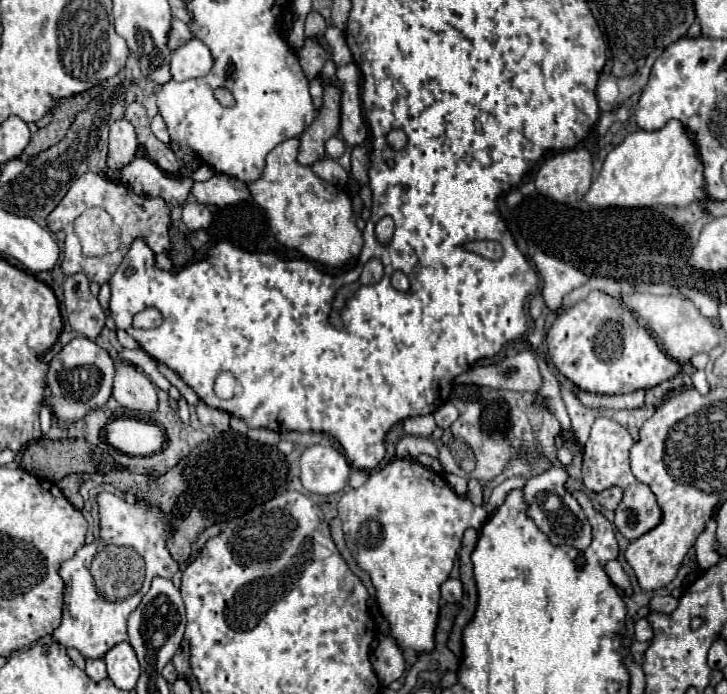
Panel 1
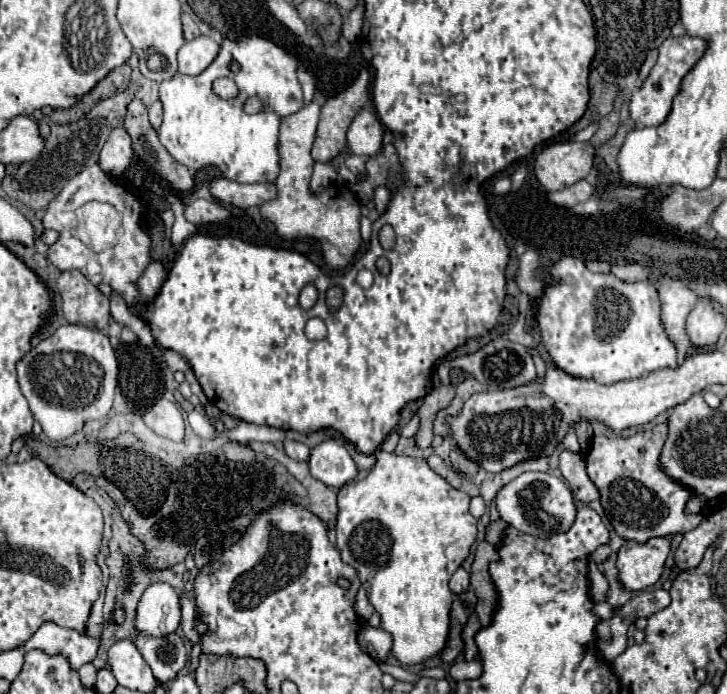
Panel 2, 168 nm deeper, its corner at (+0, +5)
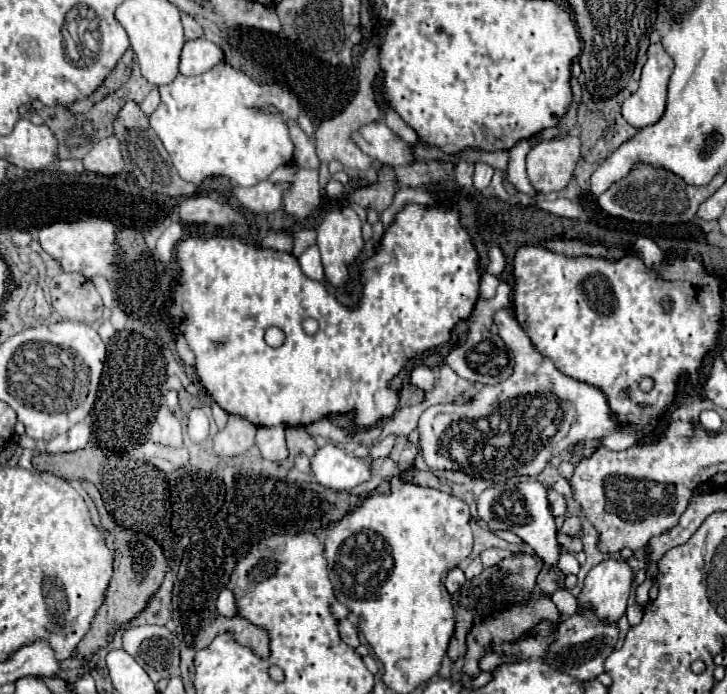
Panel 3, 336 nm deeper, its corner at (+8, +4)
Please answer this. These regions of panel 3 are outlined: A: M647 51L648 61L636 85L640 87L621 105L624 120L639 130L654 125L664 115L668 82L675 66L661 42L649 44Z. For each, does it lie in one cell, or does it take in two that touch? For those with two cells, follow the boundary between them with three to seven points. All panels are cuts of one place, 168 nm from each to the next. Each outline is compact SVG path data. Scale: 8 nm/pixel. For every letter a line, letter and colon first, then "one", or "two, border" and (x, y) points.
A: one

